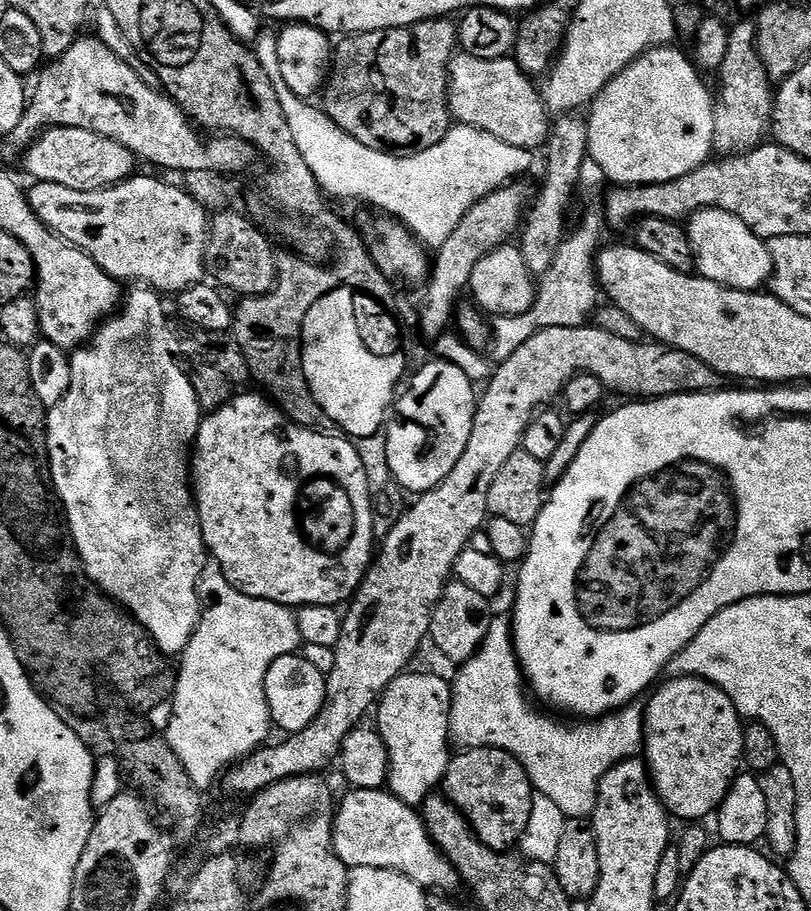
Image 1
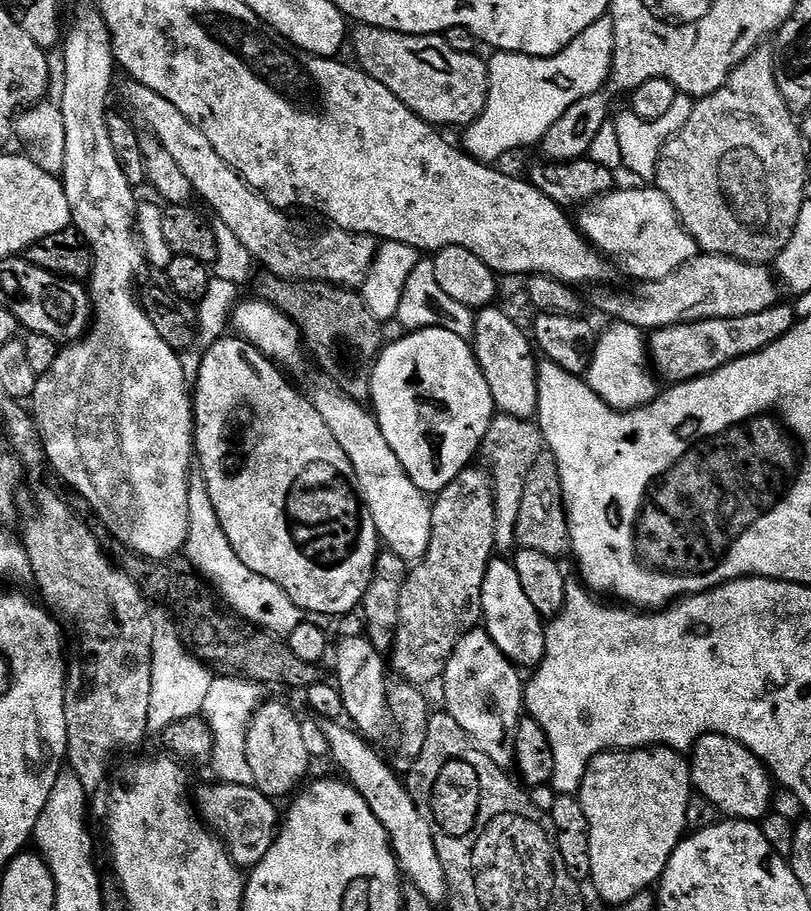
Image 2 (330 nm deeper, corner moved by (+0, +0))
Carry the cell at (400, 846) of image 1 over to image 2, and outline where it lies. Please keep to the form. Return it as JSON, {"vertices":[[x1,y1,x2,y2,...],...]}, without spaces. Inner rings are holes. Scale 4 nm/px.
{"vertices":[[211,783,200,792,199,807,202,812,204,807,206,823,227,844,228,852,241,869,251,870,266,858,270,846,276,844,282,823,281,809,276,809,277,801,273,797,263,796,254,786]]}

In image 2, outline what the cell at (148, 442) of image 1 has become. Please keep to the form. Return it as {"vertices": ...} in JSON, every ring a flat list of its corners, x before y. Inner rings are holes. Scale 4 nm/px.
{"vertices":[[92,6,88,8,85,12,80,12,76,16,76,29,73,30,72,36,65,35,62,40,62,49,64,48,64,93,61,94,60,100,58,100,58,107,62,110,62,118,64,119,64,125,66,126,66,158,64,159,64,171,62,173,62,183,64,189,66,190,66,198,70,202,70,210,72,211,72,224,74,227,84,235,86,242,92,248,92,253,95,256,95,266,92,268,92,274,90,277,90,295,92,298,92,311,94,313,94,323,89,327,88,331,84,333,84,337,78,341,75,341,67,346,61,347,58,358,54,362,54,366,50,366,50,370,45,376,39,377,36,382,36,389,32,395,30,401,30,411,32,413,32,419,36,421,36,429,40,431,40,437,44,443,44,452,46,455,47,463,56,470,57,474,69,484,70,487,76,488,76,492,89,504,90,507,96,511,96,516,101,520,102,523,108,527,108,532,117,540,120,544,125,544,132,552,137,552,140,556,149,556,152,560,164,560,167,556,172,556,176,551,183,549,188,542,188,486,194,475,194,449,196,446,196,417,194,415,194,396,190,391,190,381,186,378,184,373,184,362,181,353,176,352,170,346,166,346,166,342,158,334,158,330,154,326,154,322,150,322,150,318,146,314,144,305,142,303,141,297,138,295,138,288,136,292,136,275,139,274,143,268,146,268,146,257,144,254,143,247,140,243,140,238,137,232,136,226,136,213,138,211,138,199,136,200,134,187,126,180,126,174,123,173,122,166,119,165,118,155,114,152,113,143,110,142,110,130,107,128,107,117,110,113,110,107,108,107,108,91,112,88,112,71,117,71,118,65,116,63,116,56,112,52,112,35,106,22,104,21,104,15,100,13,99,7]]}

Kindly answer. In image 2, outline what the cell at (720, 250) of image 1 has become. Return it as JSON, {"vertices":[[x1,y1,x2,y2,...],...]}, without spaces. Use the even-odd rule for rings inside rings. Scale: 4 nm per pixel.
{"vertices":[[655,186,640,187,644,188,628,188,625,192,613,190,607,196,601,196,592,203,583,205,581,212,584,213,581,214,580,220,578,216,578,227,592,247,603,252,613,265,621,264,636,282,661,280,693,260,698,249,694,238,684,228,679,214,674,210,670,198,666,198,666,194,662,194]]}

